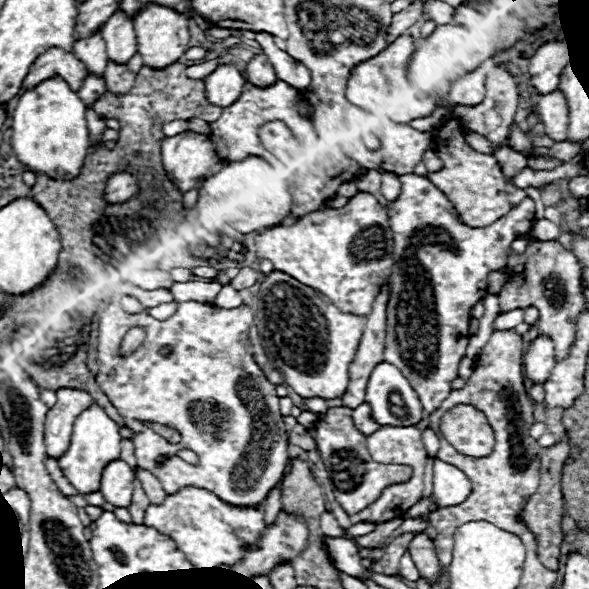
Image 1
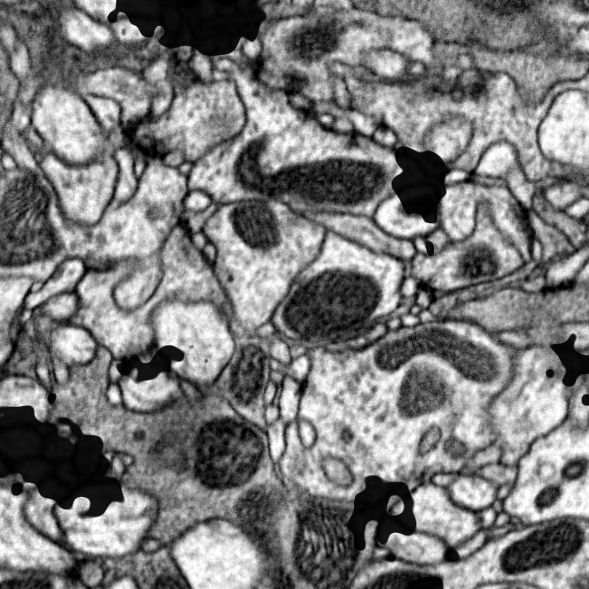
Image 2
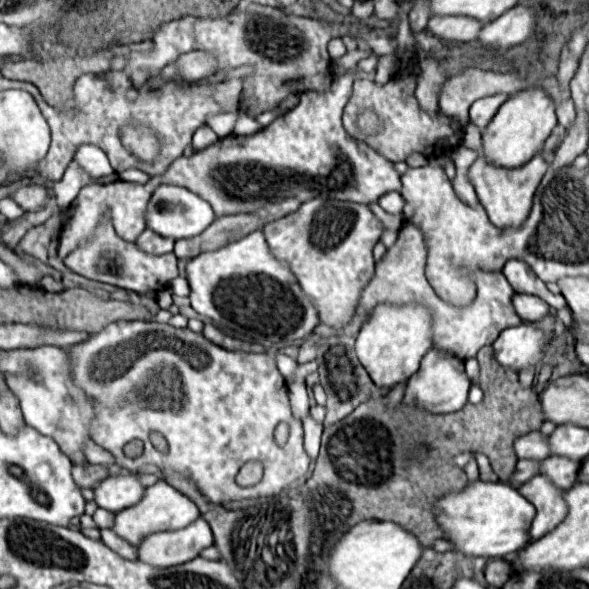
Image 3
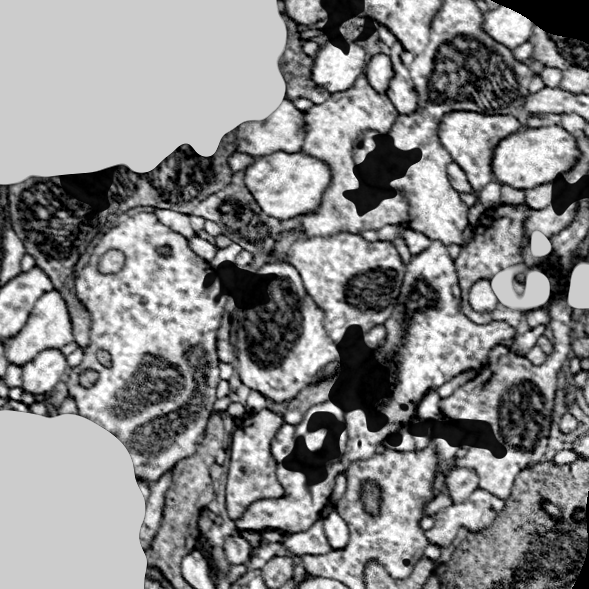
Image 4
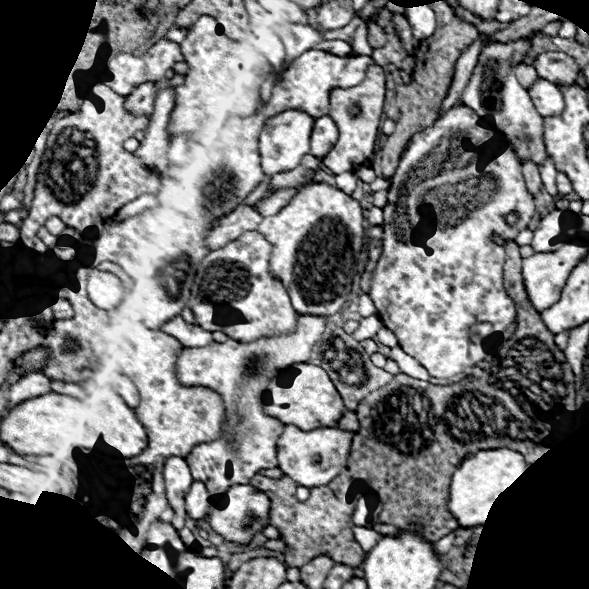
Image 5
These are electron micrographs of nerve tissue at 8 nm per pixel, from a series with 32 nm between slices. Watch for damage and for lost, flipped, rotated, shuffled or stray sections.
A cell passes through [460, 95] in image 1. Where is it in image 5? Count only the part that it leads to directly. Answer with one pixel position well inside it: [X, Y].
[34, 385]

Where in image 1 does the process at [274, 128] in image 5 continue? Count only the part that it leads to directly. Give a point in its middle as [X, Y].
[392, 402]

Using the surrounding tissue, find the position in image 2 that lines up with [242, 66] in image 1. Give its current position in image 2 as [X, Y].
[58, 323]

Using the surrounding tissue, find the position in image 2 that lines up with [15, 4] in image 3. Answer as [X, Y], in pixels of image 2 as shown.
[573, 4]

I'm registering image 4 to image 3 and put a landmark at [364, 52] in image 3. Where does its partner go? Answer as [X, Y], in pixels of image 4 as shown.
[545, 329]

